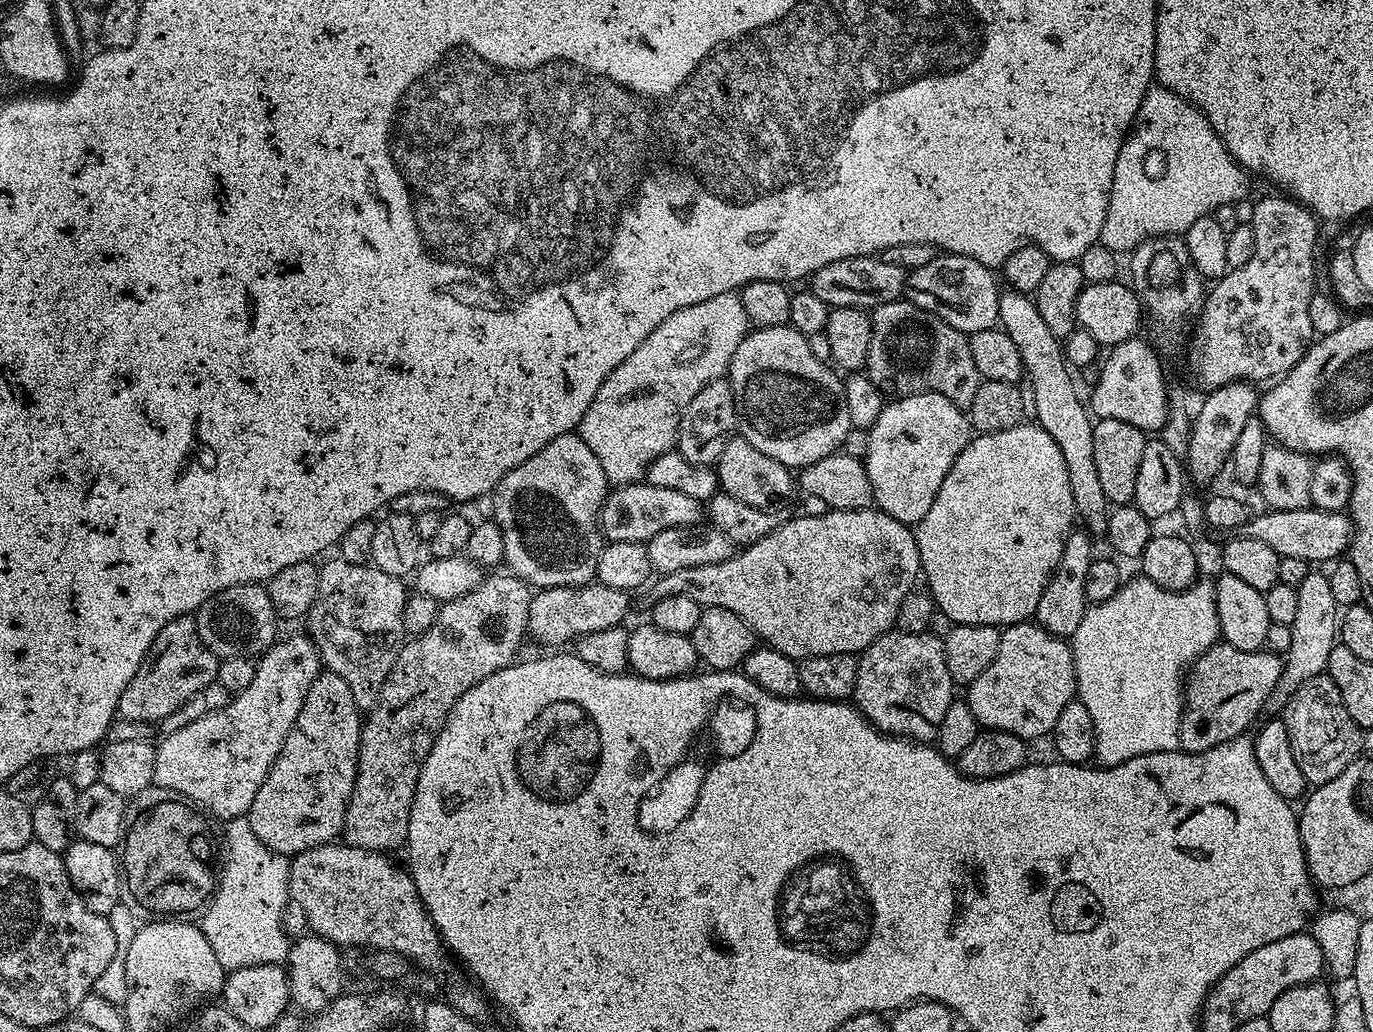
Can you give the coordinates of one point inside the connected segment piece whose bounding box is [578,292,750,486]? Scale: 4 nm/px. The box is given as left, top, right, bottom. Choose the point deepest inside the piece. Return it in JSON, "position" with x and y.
{"position":[634,418]}

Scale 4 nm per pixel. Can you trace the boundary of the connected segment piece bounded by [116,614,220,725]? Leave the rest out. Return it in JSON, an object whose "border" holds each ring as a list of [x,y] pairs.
{"border":[[[195,615],[166,622],[166,626],[158,630],[158,638],[150,642],[150,650],[146,650],[134,678],[130,678],[130,686],[120,692],[116,707],[119,719],[155,725],[166,718],[166,714],[178,710],[182,702],[194,698],[202,686],[215,684],[219,665],[218,657],[198,638]]]}

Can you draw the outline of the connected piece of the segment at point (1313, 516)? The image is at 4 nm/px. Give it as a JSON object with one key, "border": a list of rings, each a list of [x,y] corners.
{"border":[[[1311,506],[1302,510],[1270,510],[1265,513],[1249,519],[1241,528],[1241,535],[1258,538],[1280,556],[1302,558],[1309,564],[1326,560],[1332,562],[1341,557],[1351,545],[1353,531],[1351,517],[1347,513],[1318,511]]]}

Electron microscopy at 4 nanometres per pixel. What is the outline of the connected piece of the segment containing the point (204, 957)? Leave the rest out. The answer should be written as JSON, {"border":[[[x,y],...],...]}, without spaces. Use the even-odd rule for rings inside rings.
{"border":[[[151,922],[140,926],[122,960],[136,960],[136,976],[156,976],[156,980],[188,980],[192,992],[208,992],[208,1002],[217,999],[224,989],[226,969],[214,955],[203,929],[192,922]]]}

